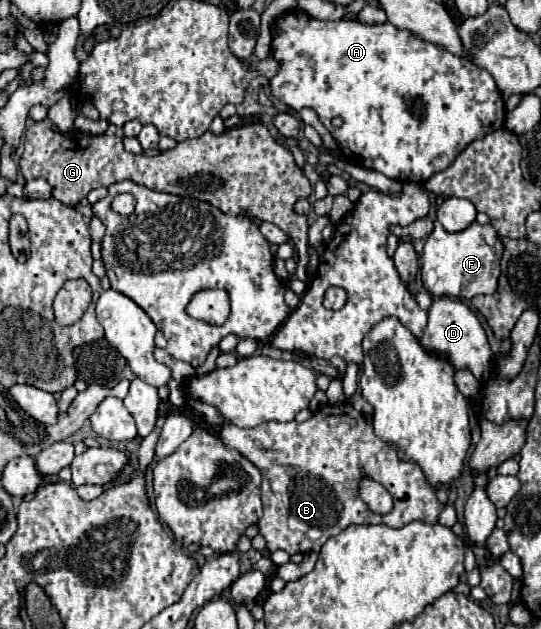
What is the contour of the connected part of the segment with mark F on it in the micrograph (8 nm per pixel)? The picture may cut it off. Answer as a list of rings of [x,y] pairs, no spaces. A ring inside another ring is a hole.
[[[472,222],[466,230],[462,232],[446,232],[440,224],[434,226],[434,232],[426,238],[424,242],[424,252],[420,258],[420,276],[424,282],[424,288],[434,296],[434,298],[458,298],[458,300],[470,300],[472,296],[478,294],[492,294],[496,292],[498,276],[500,276],[500,252],[502,244],[498,240],[496,230],[486,224]]]

